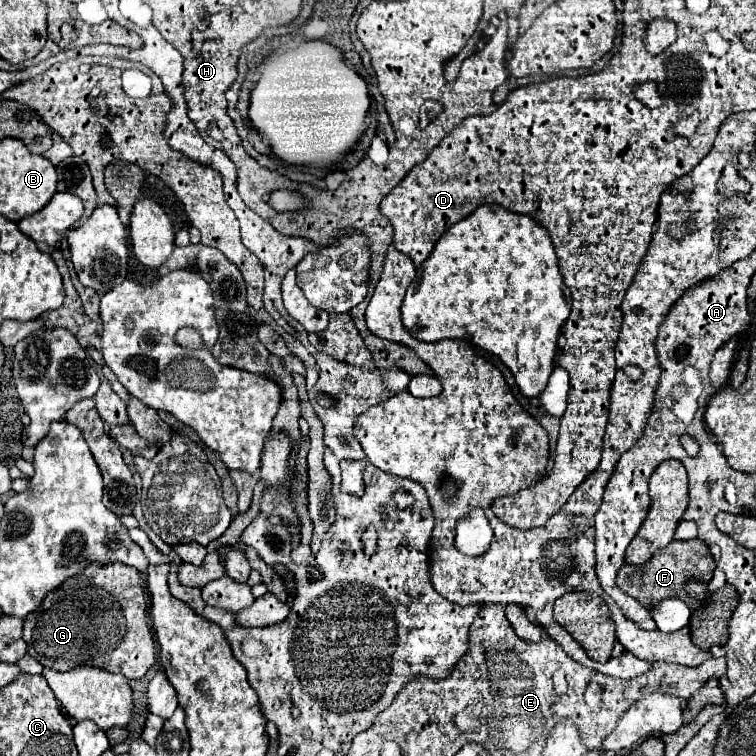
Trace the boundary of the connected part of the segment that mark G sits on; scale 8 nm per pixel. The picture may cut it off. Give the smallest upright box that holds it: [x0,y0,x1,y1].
[23,562,155,680]

